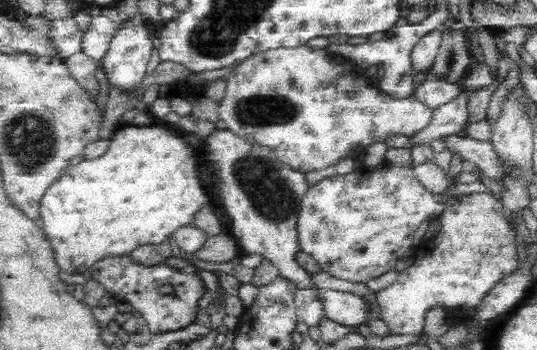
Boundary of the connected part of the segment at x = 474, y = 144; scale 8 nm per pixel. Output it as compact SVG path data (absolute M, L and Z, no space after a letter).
M448 135L442 137L443 148L450 150L452 154L460 155L462 159L471 161L481 172L481 176L499 181L504 175L504 168L495 160L492 144L478 142L460 135Z

